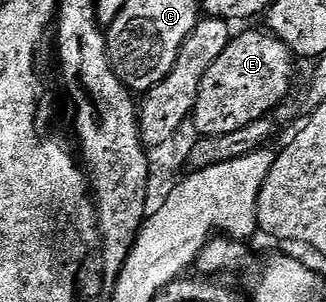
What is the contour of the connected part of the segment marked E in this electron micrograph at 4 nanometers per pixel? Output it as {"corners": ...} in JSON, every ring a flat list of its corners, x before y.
{"corners":[[269,31,242,32,210,66,200,82,192,111,192,125,201,136,232,134,253,120,269,116,287,96,294,80,296,57,290,47]]}

